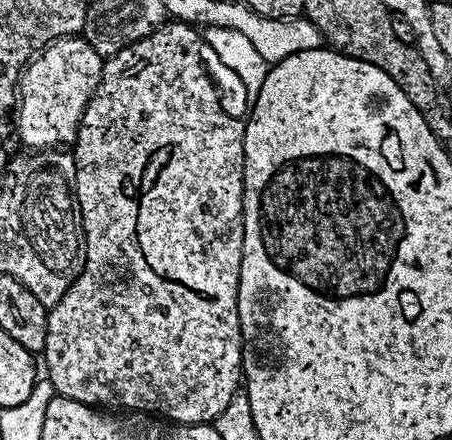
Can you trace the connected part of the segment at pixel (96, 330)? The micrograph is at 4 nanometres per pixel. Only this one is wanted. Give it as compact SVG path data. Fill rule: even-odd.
M168 20L150 32L150 36L122 48L105 61L100 83L86 104L74 143L74 193L78 221L82 227L82 265L66 296L48 310L46 344L42 351L42 366L48 369L47 381L51 382L59 397L85 402L93 408L125 406L128 410L145 410L148 413L145 415L159 416L172 424L215 423L216 417L226 409L226 404L230 404L242 386L238 284L244 251L245 123L222 112L215 84L203 66L199 51L201 43L202 34L197 27L179 20Z

